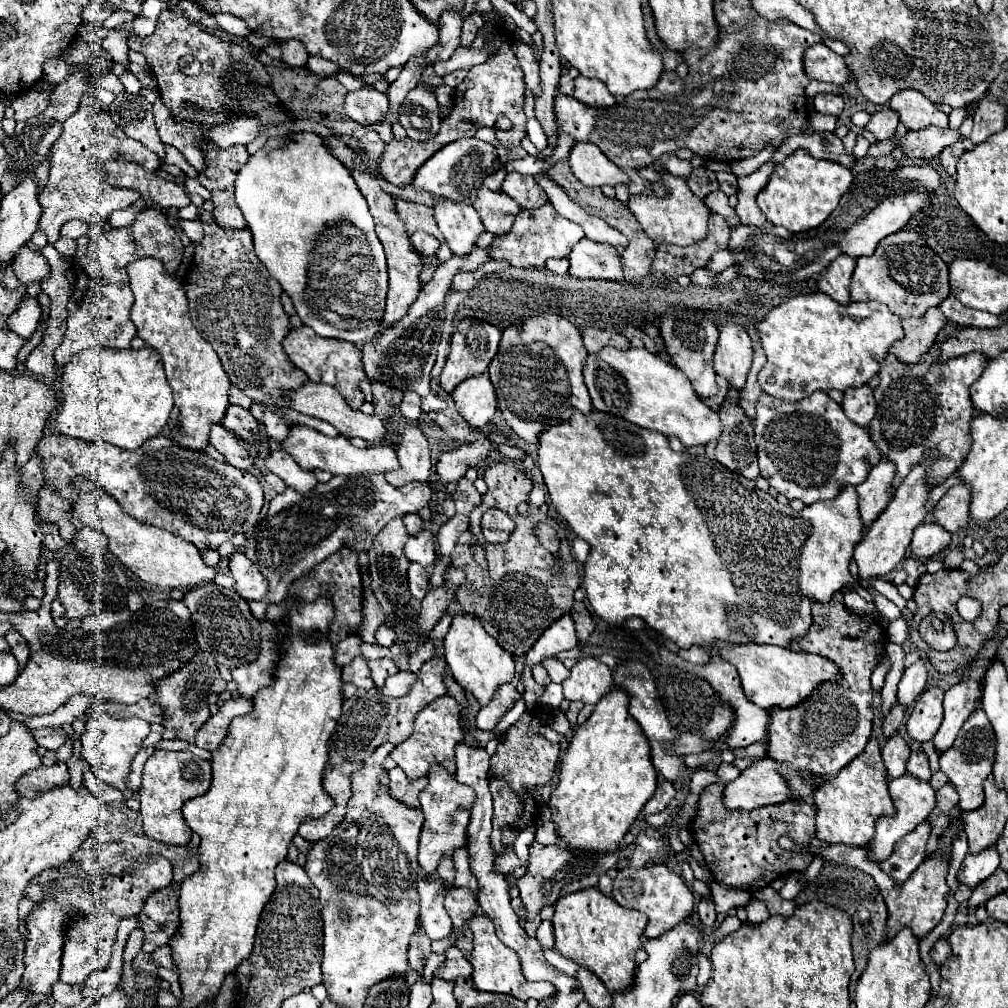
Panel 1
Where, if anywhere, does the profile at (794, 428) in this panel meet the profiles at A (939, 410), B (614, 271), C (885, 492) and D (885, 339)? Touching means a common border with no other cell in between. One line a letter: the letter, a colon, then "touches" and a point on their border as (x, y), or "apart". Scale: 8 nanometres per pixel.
A: touches (874, 443)
B: apart
C: touches (869, 472)
D: touches (793, 401)

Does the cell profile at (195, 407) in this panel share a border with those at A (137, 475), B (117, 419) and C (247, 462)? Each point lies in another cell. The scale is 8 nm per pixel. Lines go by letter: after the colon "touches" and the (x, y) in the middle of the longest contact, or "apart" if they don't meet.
A: touches (184, 447)
B: touches (164, 371)
C: touches (210, 429)

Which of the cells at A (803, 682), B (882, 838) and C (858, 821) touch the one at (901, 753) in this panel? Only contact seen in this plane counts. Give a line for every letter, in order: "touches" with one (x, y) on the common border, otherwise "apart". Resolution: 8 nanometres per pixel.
A: apart
B: touches (897, 777)
C: touches (884, 764)

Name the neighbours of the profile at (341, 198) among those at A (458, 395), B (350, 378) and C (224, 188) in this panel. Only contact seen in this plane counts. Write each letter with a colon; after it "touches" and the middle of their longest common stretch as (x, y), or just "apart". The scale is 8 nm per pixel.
A: apart
B: touches (330, 337)
C: touches (234, 194)

